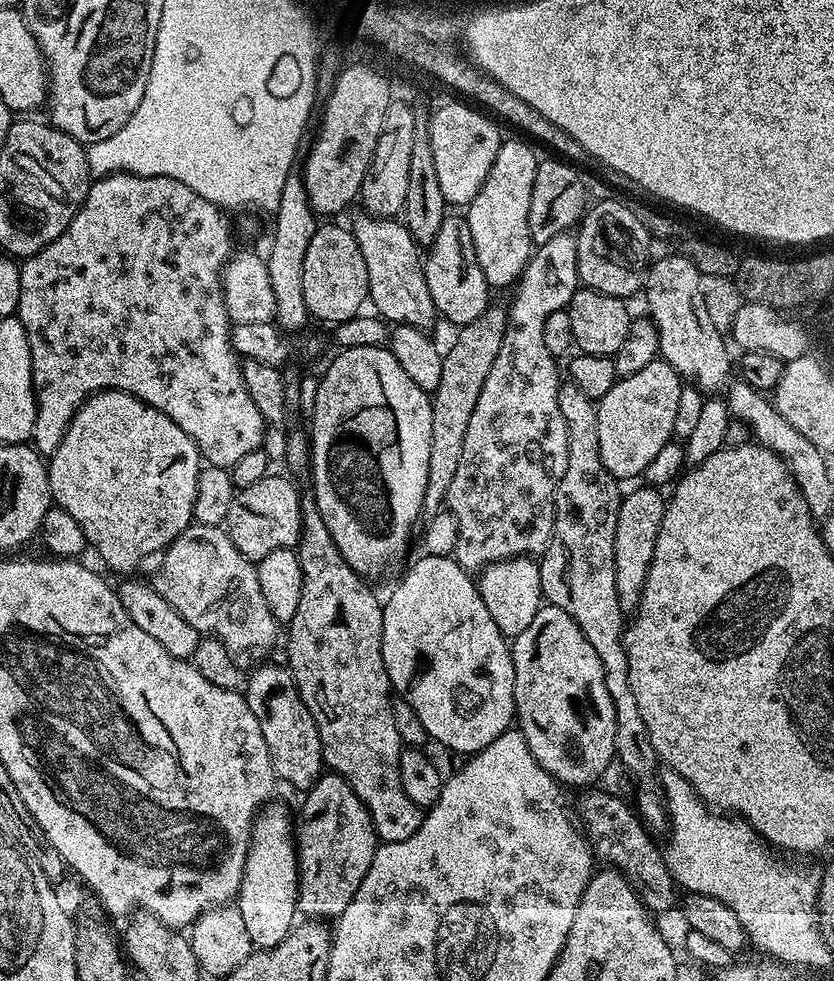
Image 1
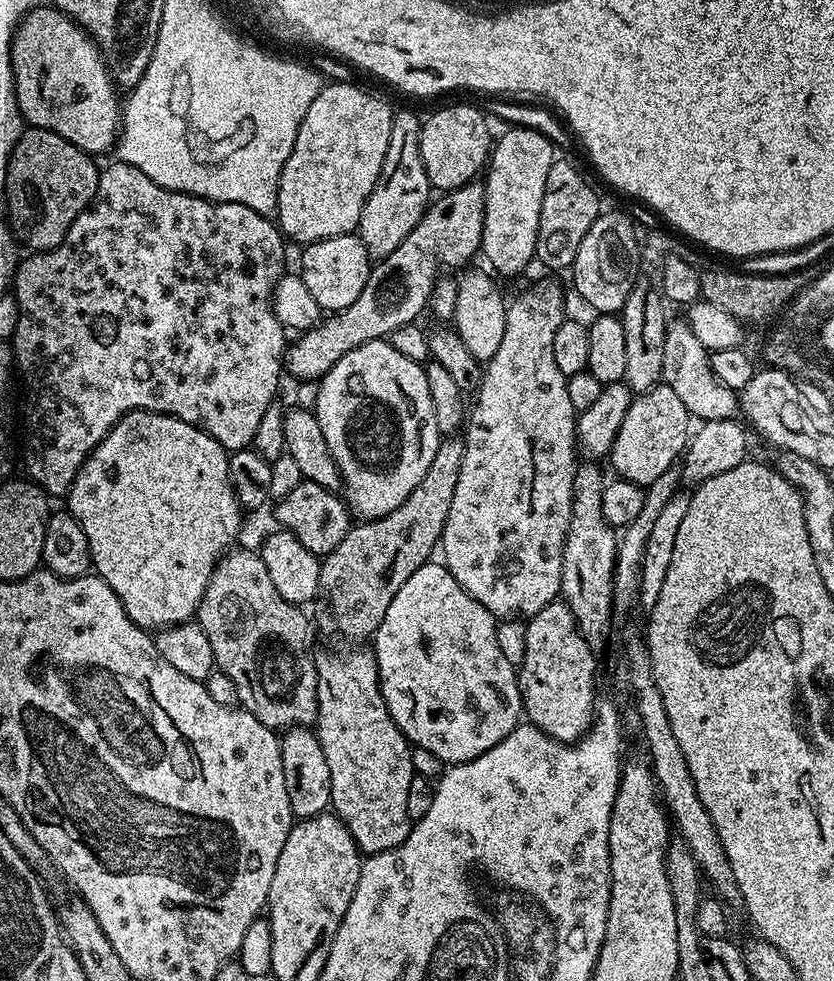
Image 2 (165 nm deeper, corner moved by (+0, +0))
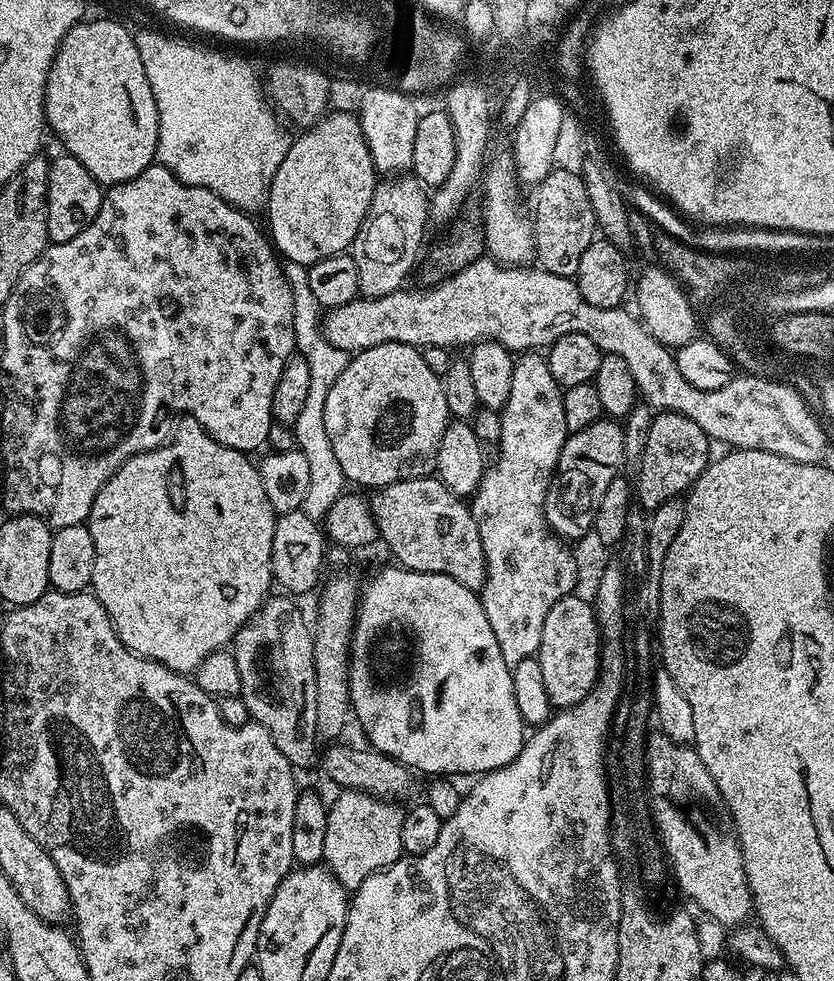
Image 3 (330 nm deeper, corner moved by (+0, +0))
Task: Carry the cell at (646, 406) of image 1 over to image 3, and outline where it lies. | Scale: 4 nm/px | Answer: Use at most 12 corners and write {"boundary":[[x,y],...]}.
{"boundary":[[680,412],[653,415],[635,473],[646,510],[680,498],[710,438]]}

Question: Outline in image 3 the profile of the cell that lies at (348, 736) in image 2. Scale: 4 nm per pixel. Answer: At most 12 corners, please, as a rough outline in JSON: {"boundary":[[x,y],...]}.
{"boundary":[[344,790],[323,863],[355,890],[405,855],[399,803]]}

